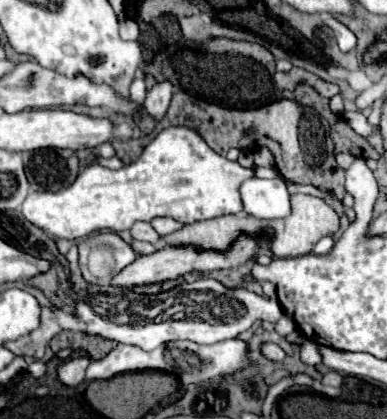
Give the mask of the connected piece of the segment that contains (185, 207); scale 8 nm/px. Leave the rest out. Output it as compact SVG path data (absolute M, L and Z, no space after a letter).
M168 127L154 137L134 163L122 169L112 171L92 165L82 169L76 181L64 189L54 193L30 191L22 203L22 215L46 235L68 241L84 239L102 229L118 233L130 229L134 221L152 221L154 217L172 217L186 225L242 213L238 185L252 175L252 169L212 151L196 129Z

